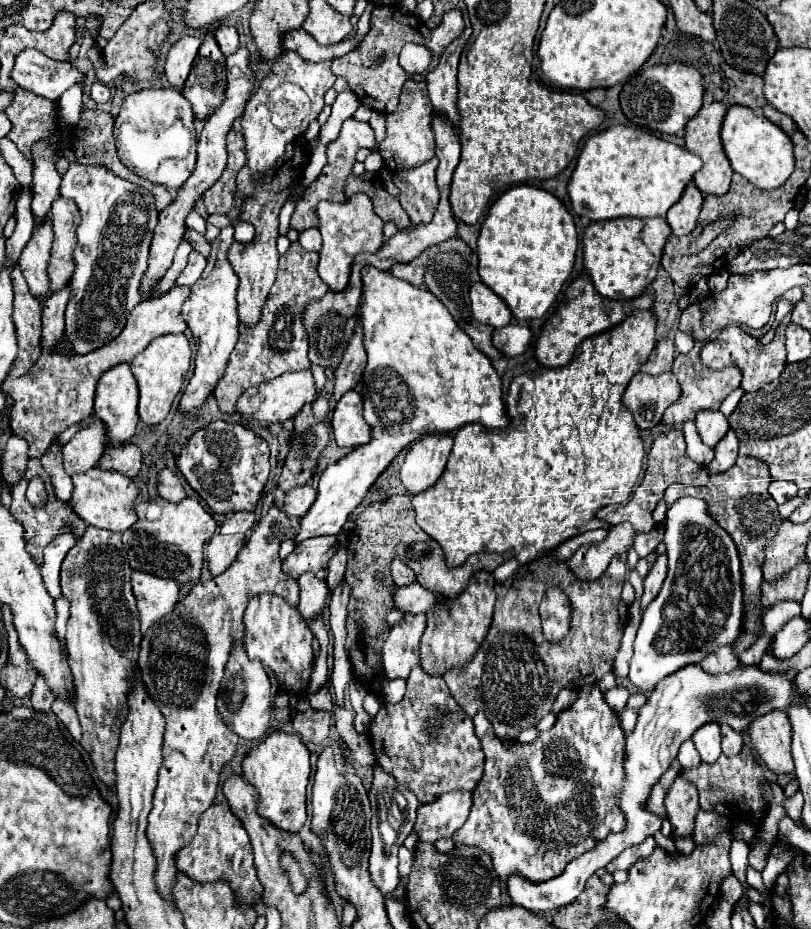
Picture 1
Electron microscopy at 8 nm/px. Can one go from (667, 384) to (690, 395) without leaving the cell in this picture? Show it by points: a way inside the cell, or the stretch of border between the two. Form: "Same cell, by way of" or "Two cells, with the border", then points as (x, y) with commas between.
Two cells, with the border (661, 422), (664, 412), (681, 396), (678, 379), (672, 372)

